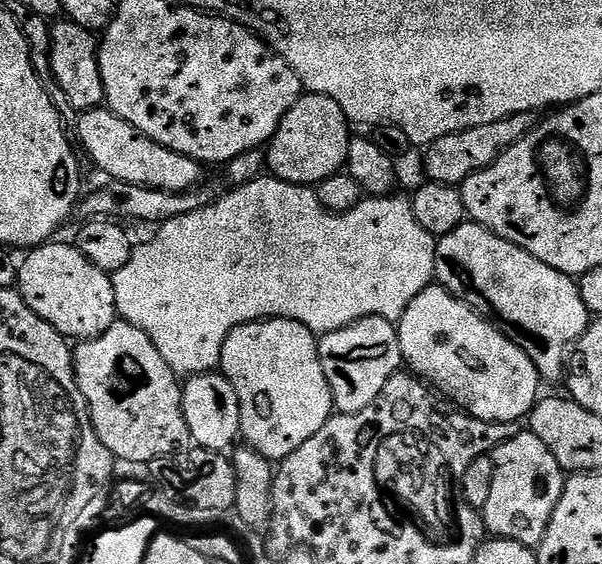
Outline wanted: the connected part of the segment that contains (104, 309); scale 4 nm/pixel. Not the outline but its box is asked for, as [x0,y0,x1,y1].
[16,241,118,341]

